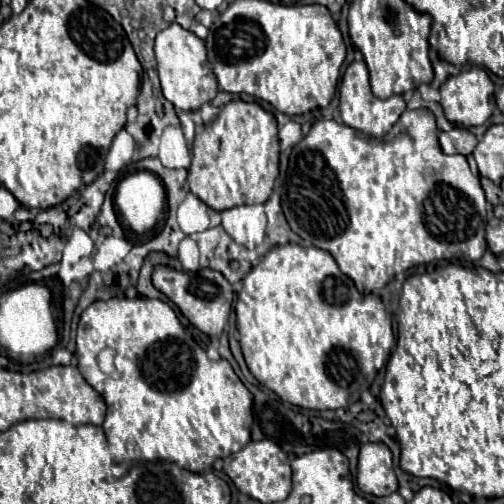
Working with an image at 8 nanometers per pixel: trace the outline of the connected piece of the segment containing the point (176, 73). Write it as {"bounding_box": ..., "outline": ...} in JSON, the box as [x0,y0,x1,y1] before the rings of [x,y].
{"bounding_box":[155,22,219,110],"outline":[[[177,22],[169,24],[155,37],[155,57],[159,64],[157,70],[161,78],[163,96],[177,110],[199,110],[205,102],[211,102],[217,96],[219,86],[207,58],[205,42],[197,38],[193,32],[181,28]]]}

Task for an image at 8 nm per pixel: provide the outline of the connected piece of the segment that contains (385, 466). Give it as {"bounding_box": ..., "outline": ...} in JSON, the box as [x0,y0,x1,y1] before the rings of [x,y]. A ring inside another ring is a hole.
{"bounding_box":[357,442,399,496],"outline":[[[367,442],[360,447],[357,487],[373,496],[389,496],[399,488],[391,468],[391,450],[383,442]]]}

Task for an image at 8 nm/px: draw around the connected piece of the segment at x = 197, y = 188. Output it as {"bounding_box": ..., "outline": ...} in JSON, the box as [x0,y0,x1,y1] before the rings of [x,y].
{"bounding_box":[187,100,277,212],"outline":[[[243,100],[229,102],[211,124],[197,127],[187,182],[189,190],[213,210],[221,212],[241,204],[263,204],[271,196],[277,174],[277,120],[259,104]]]}

